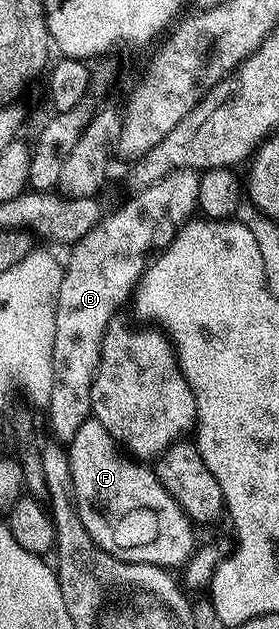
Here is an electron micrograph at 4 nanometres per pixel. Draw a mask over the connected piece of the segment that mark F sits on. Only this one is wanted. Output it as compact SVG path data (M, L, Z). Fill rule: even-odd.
M88 418L74 440L67 443L68 463L70 472L74 476L74 496L76 507L86 524L86 532L94 540L94 544L101 546L106 552L110 552L118 560L123 562L141 562L151 566L183 567L197 549L198 541L192 535L194 523L191 518L184 515L182 509L175 500L166 492L166 488L160 483L159 477L147 470L147 465L133 460L115 440L102 428L102 424L96 418Z

